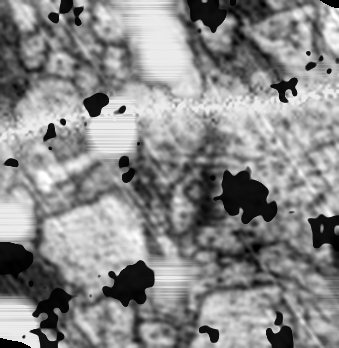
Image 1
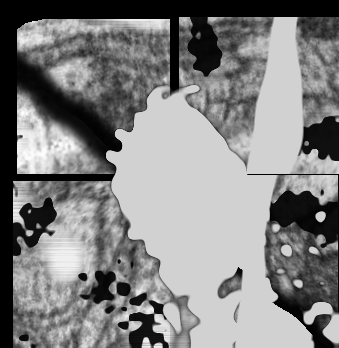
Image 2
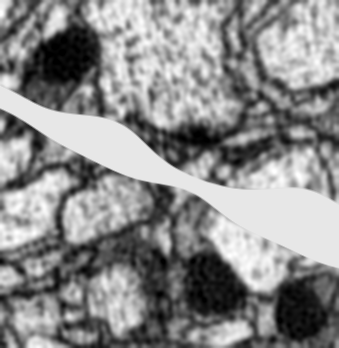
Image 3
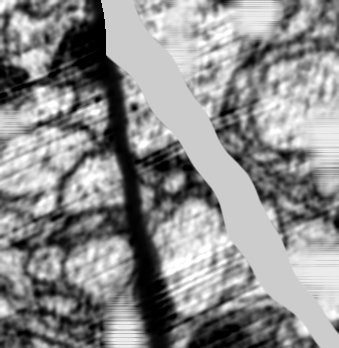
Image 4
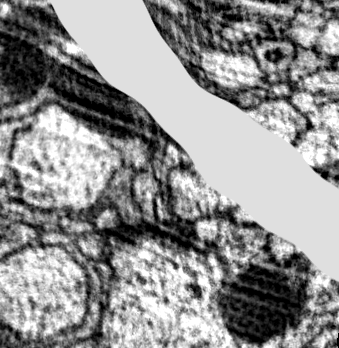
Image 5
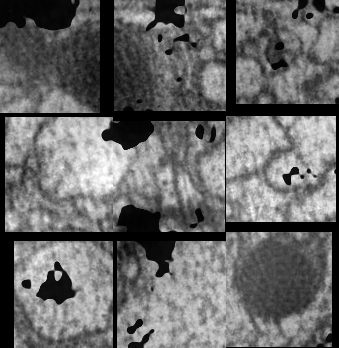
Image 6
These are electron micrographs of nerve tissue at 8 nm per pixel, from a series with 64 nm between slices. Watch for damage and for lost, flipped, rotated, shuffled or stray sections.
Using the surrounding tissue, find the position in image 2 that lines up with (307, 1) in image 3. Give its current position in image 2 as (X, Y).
(51, 310)

